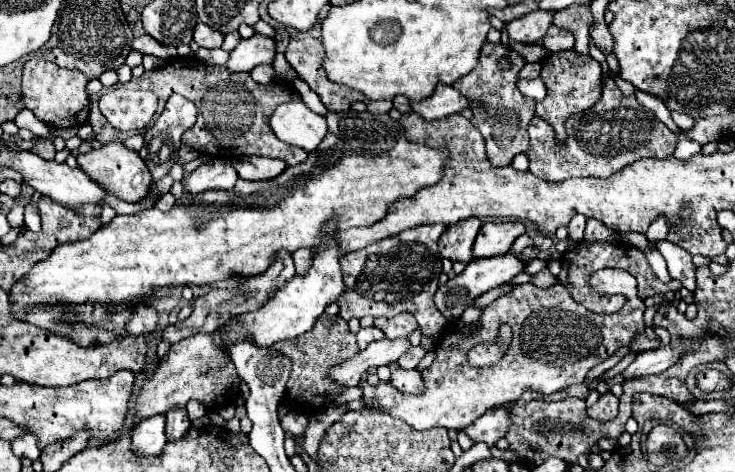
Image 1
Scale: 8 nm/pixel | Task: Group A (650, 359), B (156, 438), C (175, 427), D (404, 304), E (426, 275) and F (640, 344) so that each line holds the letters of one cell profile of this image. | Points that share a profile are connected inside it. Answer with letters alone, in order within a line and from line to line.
A
B
C
D E
F

